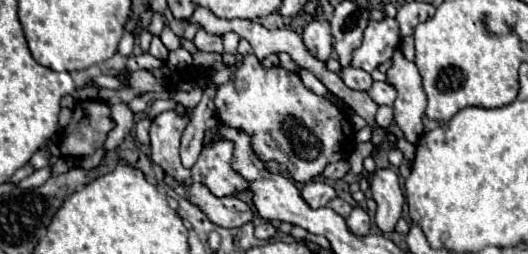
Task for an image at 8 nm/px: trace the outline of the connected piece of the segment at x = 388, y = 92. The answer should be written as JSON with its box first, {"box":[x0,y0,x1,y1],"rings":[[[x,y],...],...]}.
{"box":[369,82,397,106],"rings":[[[373,82],[373,88],[371,88],[369,96],[371,96],[373,102],[377,102],[377,104],[393,106],[393,102],[395,102],[395,98],[397,98],[397,90],[395,90],[395,86],[391,86],[389,82]]]}

